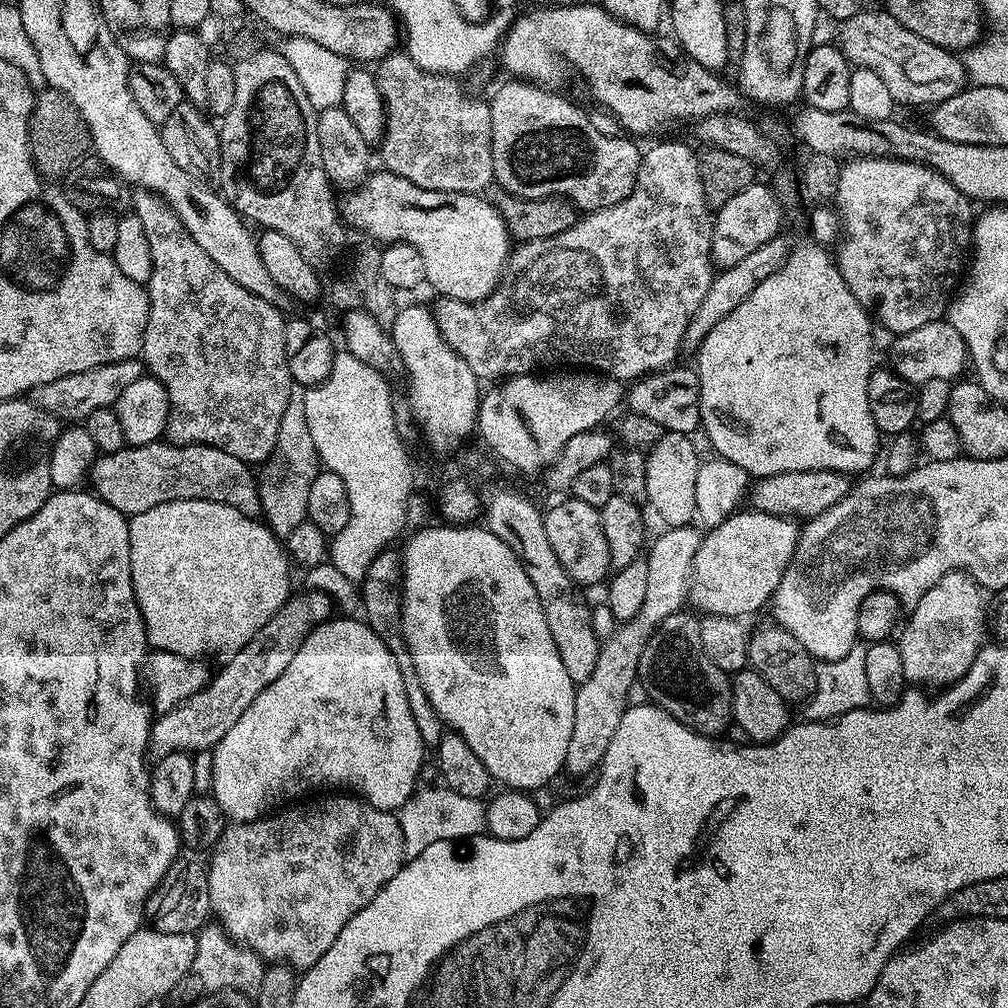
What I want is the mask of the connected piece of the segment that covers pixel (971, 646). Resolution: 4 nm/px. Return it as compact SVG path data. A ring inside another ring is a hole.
M963 570L946 574L911 609L898 632L902 670L909 685L943 690L963 678L986 643L985 589ZM904 628L904 629L903 629ZM900 636L900 637L899 637Z

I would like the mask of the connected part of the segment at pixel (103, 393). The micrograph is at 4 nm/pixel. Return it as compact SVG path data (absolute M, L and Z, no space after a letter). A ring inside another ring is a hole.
M136 358L103 364L90 370L82 370L78 374L66 374L62 378L54 378L54 382L46 382L33 388L30 396L38 406L42 406L42 410L50 410L50 414L57 416L61 422L83 422L94 410L116 405L122 390L138 382L138 378L145 375L145 372L145 365Z

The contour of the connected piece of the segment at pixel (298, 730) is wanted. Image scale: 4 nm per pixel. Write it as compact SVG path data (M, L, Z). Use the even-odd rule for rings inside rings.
M336 619L325 620L307 636L302 642L302 646L298 646L298 654L294 654L290 666L286 666L286 670L282 670L282 674L278 674L278 678L274 678L274 682L270 686L266 686L266 690L262 690L262 694L258 694L258 698L254 698L254 702L250 702L250 707L242 713L242 718L238 718L238 722L234 722L234 726L230 726L230 730L226 730L223 738L216 743L216 747L211 749L213 774L210 795L216 800L229 821L247 822L267 817L273 810L300 798L295 798L295 796L300 796L303 792L312 792L315 788L322 787L323 784L333 784L336 787L333 789L336 790L347 790L359 799L365 800L370 806L381 808L387 812L396 812L401 809L417 791L416 779L419 778L420 767L424 764L426 745L422 742L422 734L418 734L418 725L414 723L414 714L410 714L410 706L406 702L406 690L402 686L402 670L398 670L398 662L394 662L394 654L390 654L390 650L386 650L382 638L378 638L378 634L374 634L374 630L369 628L363 619Z

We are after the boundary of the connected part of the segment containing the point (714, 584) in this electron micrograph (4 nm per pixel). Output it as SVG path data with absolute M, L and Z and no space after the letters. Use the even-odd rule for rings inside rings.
M737 510L717 528L707 529L694 554L690 577L690 604L693 604L693 609L701 608L701 613L748 618L751 612L758 611L763 604L765 607L771 601L778 590L778 582L782 582L782 574L786 574L792 555L796 553L800 528L795 519L755 510L744 511Z

